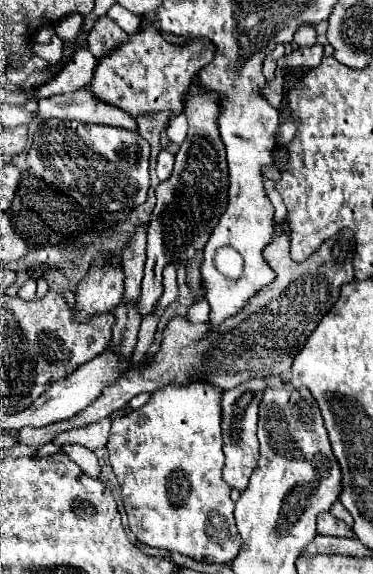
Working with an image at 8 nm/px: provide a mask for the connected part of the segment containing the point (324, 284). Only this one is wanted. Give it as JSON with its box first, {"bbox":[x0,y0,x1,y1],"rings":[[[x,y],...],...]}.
{"bbox":[17,230,357,448],"rings":[[[351,230],[343,232],[343,238],[331,238],[319,246],[305,262],[297,264],[289,256],[289,236],[277,236],[265,248],[267,264],[275,270],[277,278],[247,304],[243,314],[229,318],[215,330],[215,334],[207,334],[207,324],[189,324],[185,318],[173,318],[163,332],[163,342],[157,354],[149,364],[129,370],[119,378],[111,390],[103,390],[99,402],[93,402],[83,410],[83,414],[75,414],[75,418],[67,422],[55,422],[55,426],[45,428],[23,428],[17,434],[17,444],[27,444],[39,448],[51,442],[57,434],[83,428],[107,418],[111,412],[121,410],[131,398],[141,392],[153,394],[155,390],[167,386],[167,382],[187,384],[191,380],[205,380],[221,390],[231,390],[251,378],[259,376],[283,376],[289,378],[291,362],[295,354],[301,350],[309,334],[315,330],[319,320],[331,310],[331,306],[339,298],[339,290],[343,284],[353,280],[353,256],[357,250],[355,234]]]}

